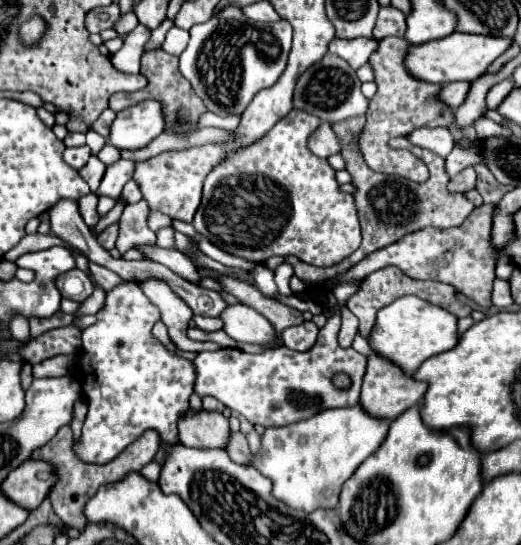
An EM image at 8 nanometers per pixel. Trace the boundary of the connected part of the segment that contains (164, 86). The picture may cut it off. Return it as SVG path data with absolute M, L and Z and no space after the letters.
M152 51L152 53L144 53L142 61L140 61L140 73L148 79L146 89L136 91L136 93L116 93L110 97L110 109L114 111L122 111L126 107L132 107L136 103L142 103L144 99L160 99L162 107L164 107L164 131L166 133L190 133L198 129L198 121L204 113L208 113L208 109L204 107L204 101L192 91L192 85L188 83L188 79L184 79L184 75L178 69L178 57L166 53L166 51Z

